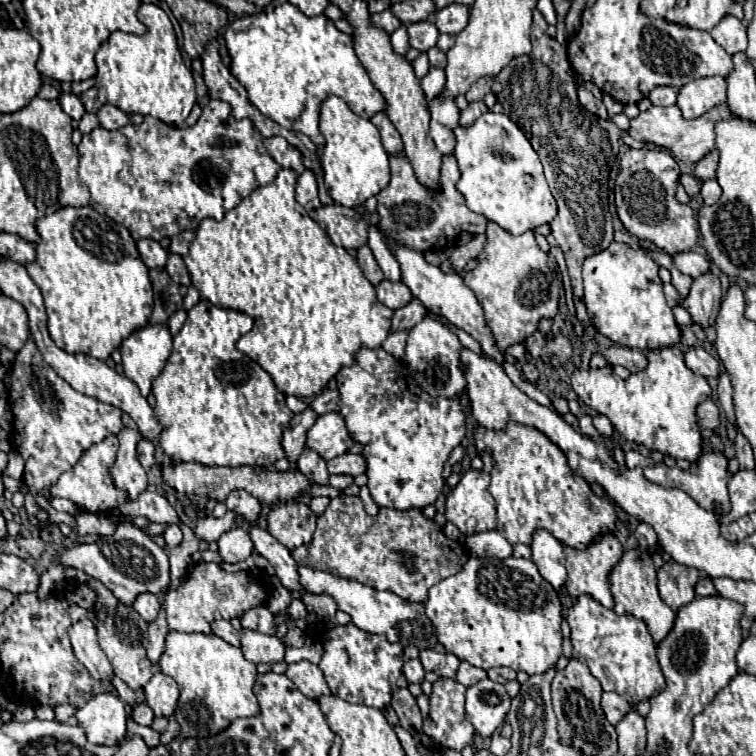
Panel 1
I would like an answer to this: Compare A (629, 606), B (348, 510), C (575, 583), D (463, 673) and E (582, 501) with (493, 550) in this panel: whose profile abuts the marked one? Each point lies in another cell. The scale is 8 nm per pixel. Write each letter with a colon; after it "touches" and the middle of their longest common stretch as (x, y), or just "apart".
A: apart
B: touches (466, 548)
C: apart
D: apart
E: touches (504, 536)

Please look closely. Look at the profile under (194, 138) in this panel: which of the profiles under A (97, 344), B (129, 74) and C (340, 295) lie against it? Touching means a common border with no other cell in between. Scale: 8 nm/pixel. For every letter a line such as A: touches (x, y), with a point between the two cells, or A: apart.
A: touches (114, 220)
B: touches (163, 121)
C: touches (239, 203)

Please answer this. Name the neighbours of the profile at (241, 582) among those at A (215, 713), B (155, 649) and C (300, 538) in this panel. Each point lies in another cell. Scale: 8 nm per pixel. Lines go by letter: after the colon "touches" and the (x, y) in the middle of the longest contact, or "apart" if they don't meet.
A: touches (191, 632)
B: touches (166, 619)
C: apart

